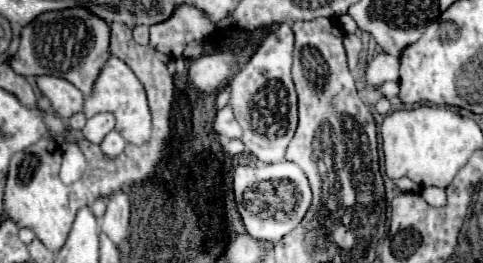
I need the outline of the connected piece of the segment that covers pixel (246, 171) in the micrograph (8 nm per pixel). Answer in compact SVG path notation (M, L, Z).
M278 162L268 166L236 166L234 168L234 196L242 222L252 238L278 242L292 232L304 218L312 194L306 174L294 162Z

